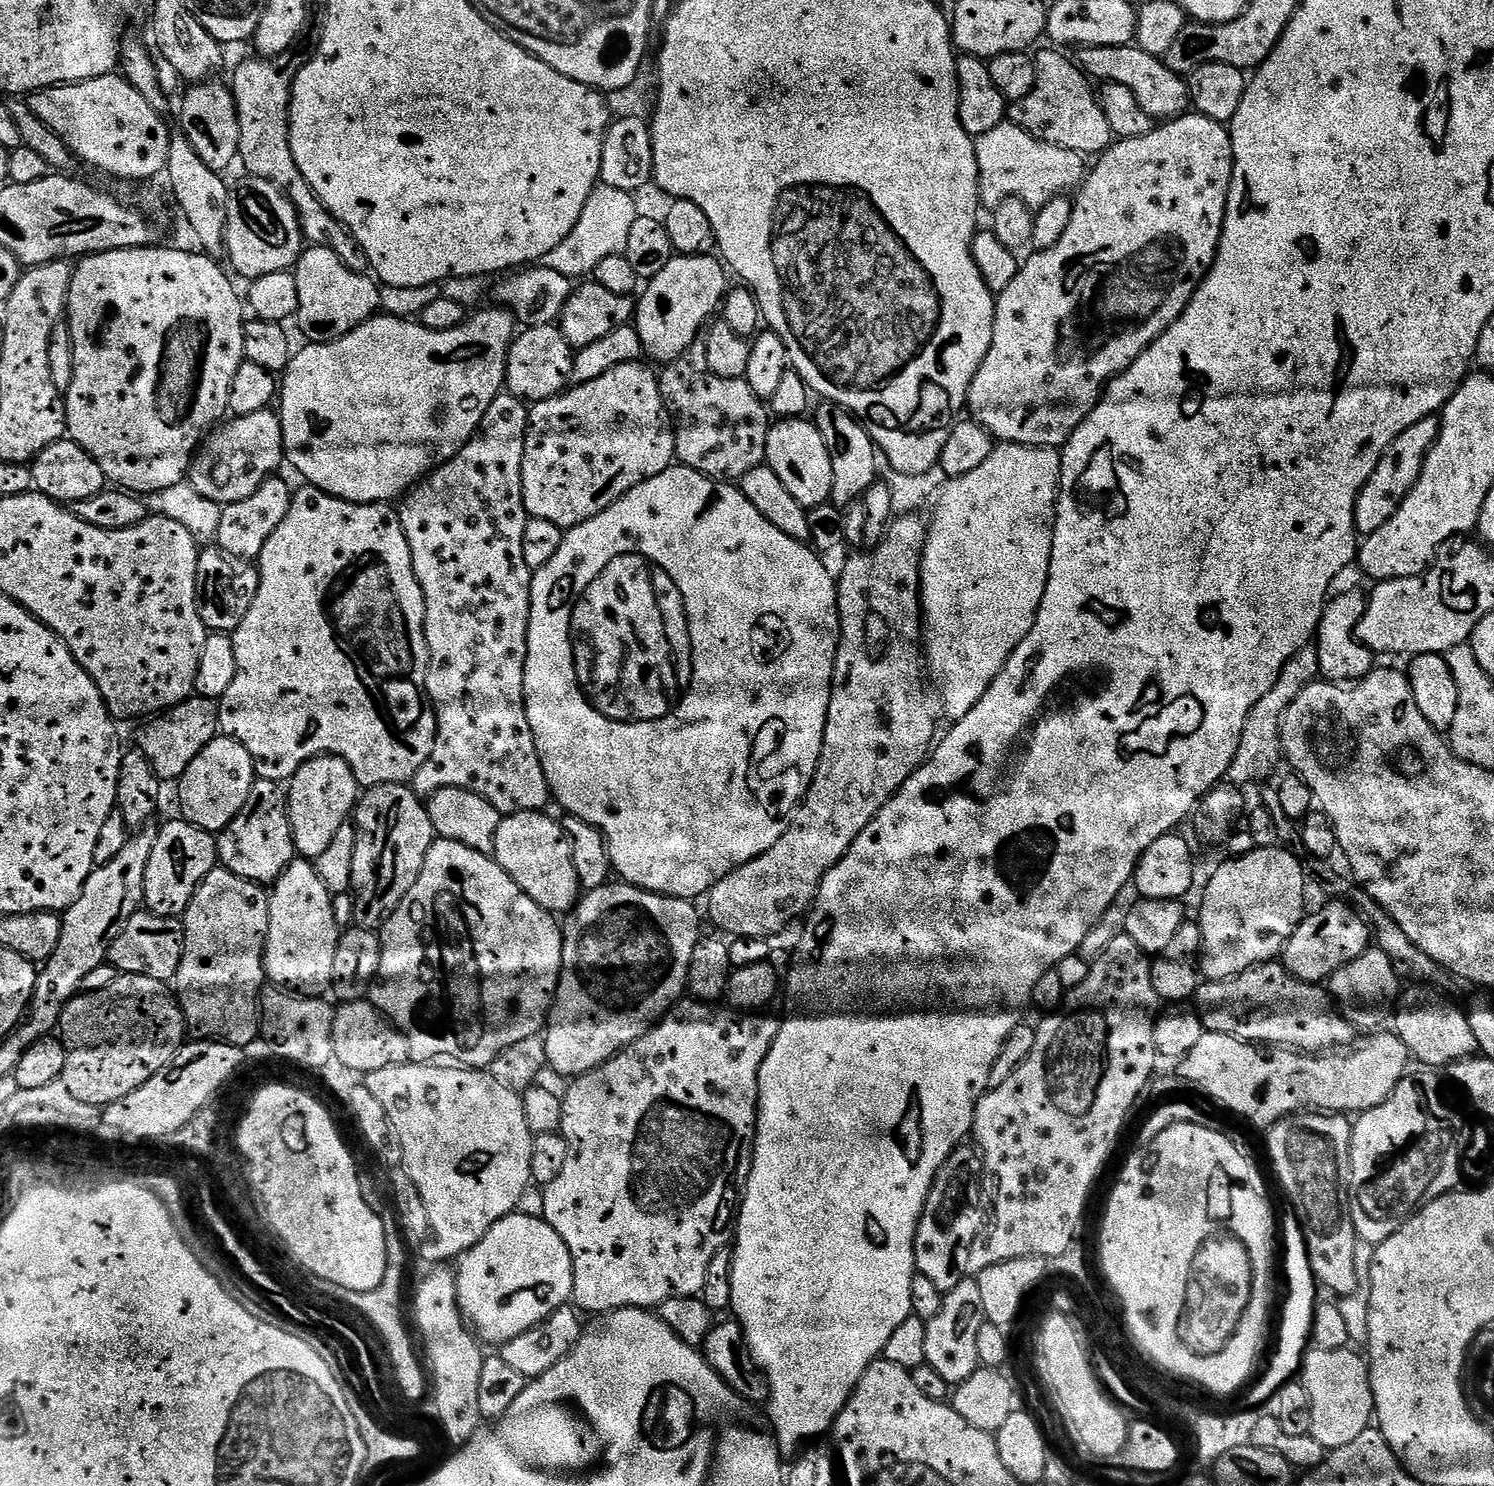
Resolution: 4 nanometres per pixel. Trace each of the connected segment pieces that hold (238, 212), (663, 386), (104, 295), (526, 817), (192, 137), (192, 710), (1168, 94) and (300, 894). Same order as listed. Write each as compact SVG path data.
M245 175L229 191L228 194L228 225L224 235L226 260L232 263L231 271L245 276L245 281L251 282L266 274L287 272L295 269L296 261L305 247L306 241L300 229L300 219L286 194L274 182L266 182L266 178Z
M701 334L690 342L690 346L676 360L663 365L659 373L660 393L672 417L672 428L676 431L676 460L681 465L698 474L721 482L739 482L750 470L754 470L766 460L766 438L770 427L770 412L765 401L750 390L744 379L718 378L706 362L707 335Z
M164 247L123 248L109 252L93 252L91 256L83 257L73 267L72 280L68 283L66 323L72 335L74 378L70 382L64 402L66 432L75 444L82 446L82 450L90 454L90 458L94 458L94 462L98 462L98 466L102 466L105 481L133 494L151 494L158 490L166 490L166 486L185 483L192 466L192 458L196 455L202 441L217 427L218 422L225 419L230 398L230 382L234 382L234 374L238 374L238 366L245 361L246 308L242 303L241 293L239 296L235 286L228 281L229 273L227 271L224 273L216 265L219 263L207 254L201 254L199 251L183 252L180 248Z
M543 811L515 812L513 816L503 817L496 835L494 859L497 864L502 866L502 870L506 870L506 874L510 874L510 878L514 878L514 882L527 896L534 898L534 902L538 902L538 906L542 906L548 912L553 914L571 913L582 895L578 870L574 870L574 850L570 838L564 832L563 824L546 818Z
M193 83L188 88L189 92L185 91L179 97L181 98L179 131L190 142L190 146L198 150L198 158L202 158L202 162L206 162L210 170L224 174L232 163L234 165L237 163L240 155L240 123L231 87L227 83L212 83Z
M189 698L177 708L169 708L167 712L149 719L148 724L140 732L138 750L154 766L156 775L161 781L179 781L185 770L198 758L203 748L216 739L218 735L218 708L213 701L203 698Z
M1135 43L1122 46L1090 46L1080 48L1074 59L1080 65L1084 75L1096 82L1107 82L1126 86L1134 98L1138 98L1138 106L1150 114L1153 121L1167 122L1177 116L1185 115L1190 108L1188 81L1181 73L1170 70L1163 59L1154 54L1146 54L1146 50L1137 48Z
M293 859L290 867L271 885L268 898L268 937L264 943L264 974L273 985L288 990L327 989L334 974L334 950L340 941L341 929L336 928L336 908L332 893L326 890L326 882L318 878L313 861Z

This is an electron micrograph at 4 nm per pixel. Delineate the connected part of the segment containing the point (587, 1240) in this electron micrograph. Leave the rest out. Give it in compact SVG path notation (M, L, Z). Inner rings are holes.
M691 998L677 1003L663 1019L649 1028L646 1035L640 1036L633 1044L623 1048L617 1056L612 1056L602 1066L598 1066L586 1074L575 1077L575 1079L569 1083L563 1098L562 1126L560 1127L560 1132L564 1135L568 1143L569 1153L566 1158L566 1166L562 1169L562 1174L558 1174L558 1178L554 1178L554 1182L550 1182L543 1189L545 1194L545 1212L542 1218L555 1230L558 1234L558 1238L562 1238L562 1242L566 1242L566 1250L570 1250L570 1258L572 1259L572 1300L574 1301L575 1307L579 1309L581 1313L587 1314L587 1312L592 1312L588 1314L603 1314L606 1312L613 1312L619 1308L646 1308L652 1310L662 1302L666 1302L675 1296L699 1297L706 1286L706 1270L710 1270L710 1262L714 1262L714 1254L718 1254L718 1250L729 1247L730 1241L733 1239L734 1225L738 1215L738 1197L742 1192L742 1178L747 1178L750 1174L754 1149L756 1147L756 1113L760 1106L758 1074L760 1073L760 1067L766 1058L766 1054L770 1054L770 1046L774 1042L774 1038L780 1029L780 1020L777 1019L777 1017L764 1016L768 1014L745 1014L740 1010L715 1012L712 1008L715 1007L709 1006L704 1002L697 1002Z

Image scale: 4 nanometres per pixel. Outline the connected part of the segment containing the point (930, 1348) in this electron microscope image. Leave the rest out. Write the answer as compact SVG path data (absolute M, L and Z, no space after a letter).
M965 1278L954 1286L954 1290L944 1293L942 1310L934 1314L932 1320L927 1321L928 1333L926 1334L926 1363L934 1366L942 1378L950 1386L966 1382L970 1374L981 1367L978 1358L978 1334L986 1323L982 1310L982 1289L975 1278Z

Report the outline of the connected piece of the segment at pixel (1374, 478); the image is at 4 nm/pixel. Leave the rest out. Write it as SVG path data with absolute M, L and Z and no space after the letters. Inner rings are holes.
M1434 415L1422 418L1422 422L1414 422L1414 426L1410 426L1410 430L1402 430L1402 434L1398 434L1398 438L1394 438L1394 442L1388 447L1386 454L1382 454L1374 474L1370 474L1366 486L1362 486L1362 490L1358 494L1356 531L1361 537L1378 531L1394 515L1398 506L1402 506L1402 502L1410 494L1410 490L1416 485L1422 474L1422 466L1426 462L1428 451L1432 449L1434 442L1439 437L1440 416Z

